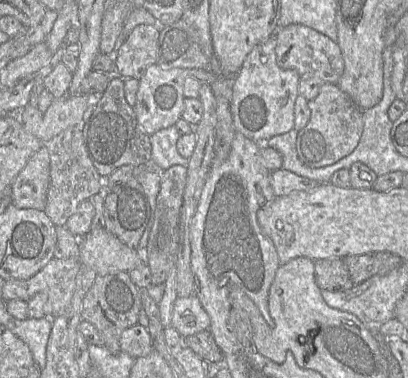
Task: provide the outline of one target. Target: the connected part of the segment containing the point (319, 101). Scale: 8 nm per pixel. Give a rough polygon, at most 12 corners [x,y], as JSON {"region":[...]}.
{"region":[[334,83],[308,101],[296,151],[309,167],[349,155],[363,111]]}

